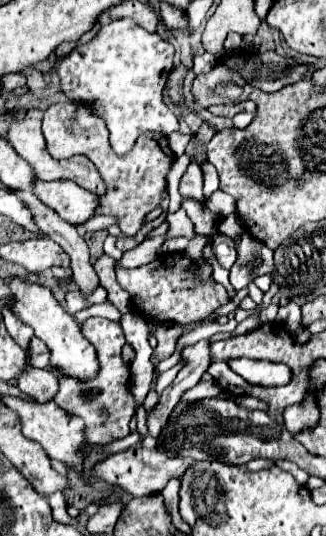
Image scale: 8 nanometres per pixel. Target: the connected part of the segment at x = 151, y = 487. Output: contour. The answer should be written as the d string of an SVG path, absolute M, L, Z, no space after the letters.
M147 435L139 447L131 447L131 449L125 449L121 453L115 453L115 455L109 455L107 459L95 463L95 467L91 469L91 475L89 479L103 479L107 481L109 485L115 485L115 487L121 487L125 489L127 493L131 493L133 497L143 497L143 495L153 495L153 493L159 493L163 491L163 487L167 485L169 479L173 477L181 477L183 471L193 463L193 459L185 459L185 457L167 457L159 447L157 447L157 441Z

